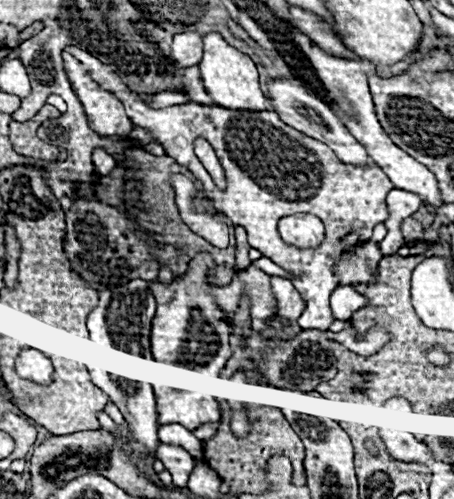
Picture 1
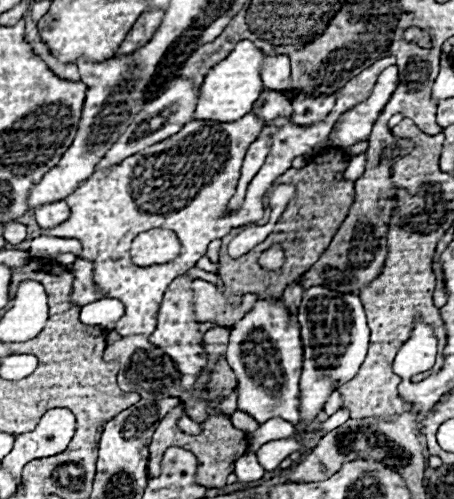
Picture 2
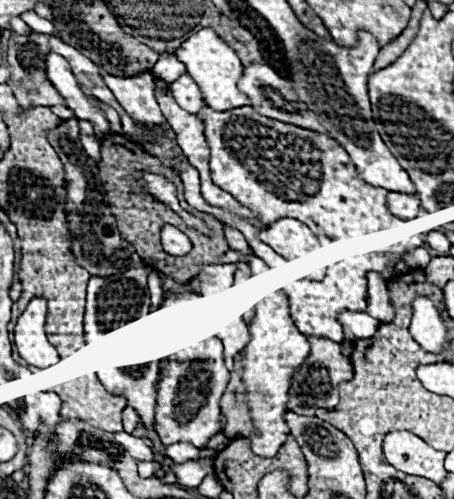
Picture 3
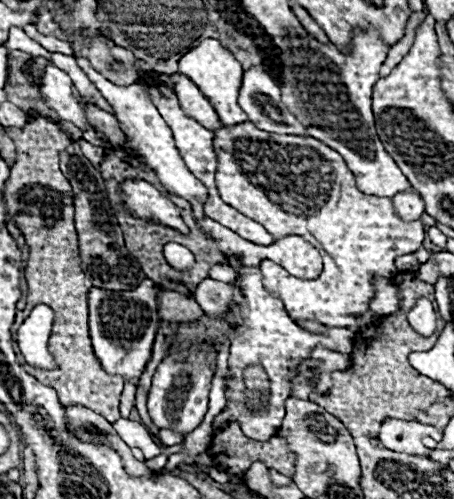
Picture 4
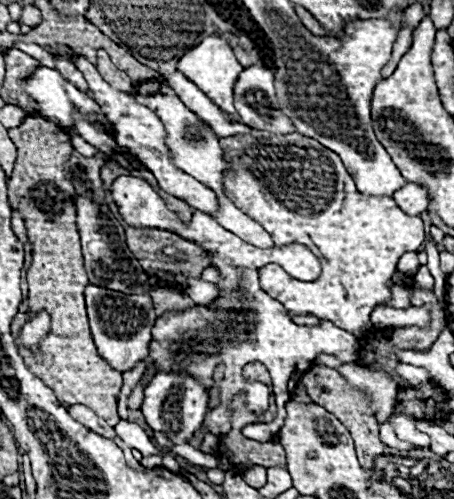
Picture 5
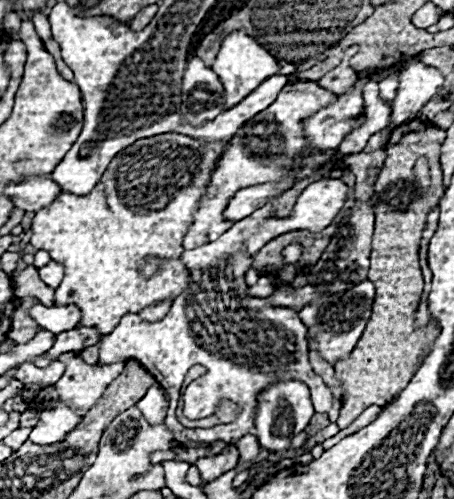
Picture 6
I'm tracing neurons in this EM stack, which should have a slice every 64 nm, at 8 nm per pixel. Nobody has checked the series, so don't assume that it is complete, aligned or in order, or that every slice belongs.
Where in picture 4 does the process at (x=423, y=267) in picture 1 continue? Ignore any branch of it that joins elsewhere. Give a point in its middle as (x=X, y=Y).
(x=421, y=317)

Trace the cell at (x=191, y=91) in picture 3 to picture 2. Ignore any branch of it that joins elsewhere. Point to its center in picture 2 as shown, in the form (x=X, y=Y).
(x=272, y=104)

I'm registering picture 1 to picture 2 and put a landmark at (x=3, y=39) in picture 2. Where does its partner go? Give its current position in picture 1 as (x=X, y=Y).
(x=452, y=33)

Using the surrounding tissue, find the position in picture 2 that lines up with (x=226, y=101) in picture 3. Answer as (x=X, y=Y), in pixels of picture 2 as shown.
(x=223, y=114)

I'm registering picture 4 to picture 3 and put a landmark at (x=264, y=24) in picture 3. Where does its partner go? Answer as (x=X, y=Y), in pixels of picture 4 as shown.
(x=268, y=36)

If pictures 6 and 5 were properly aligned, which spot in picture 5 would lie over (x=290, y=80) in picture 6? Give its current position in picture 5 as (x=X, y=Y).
(x=163, y=80)

